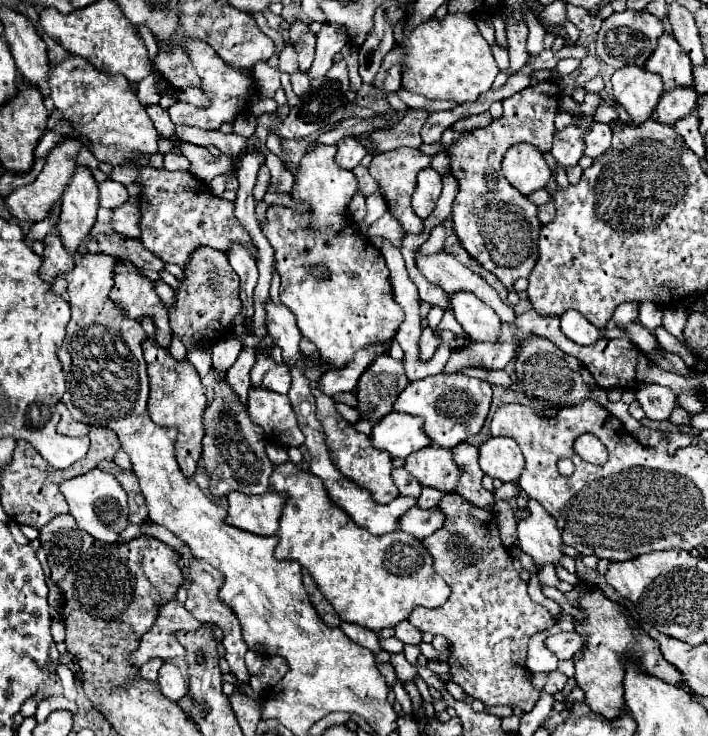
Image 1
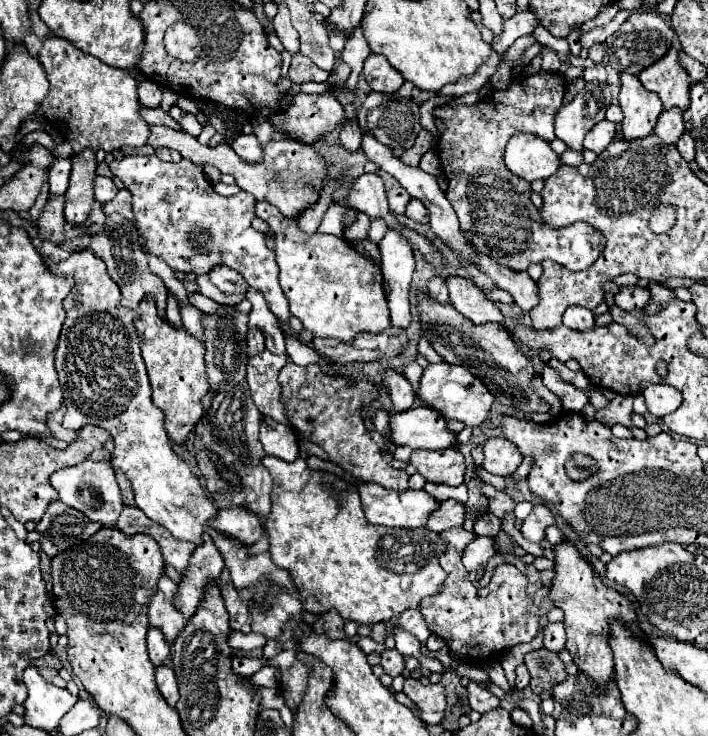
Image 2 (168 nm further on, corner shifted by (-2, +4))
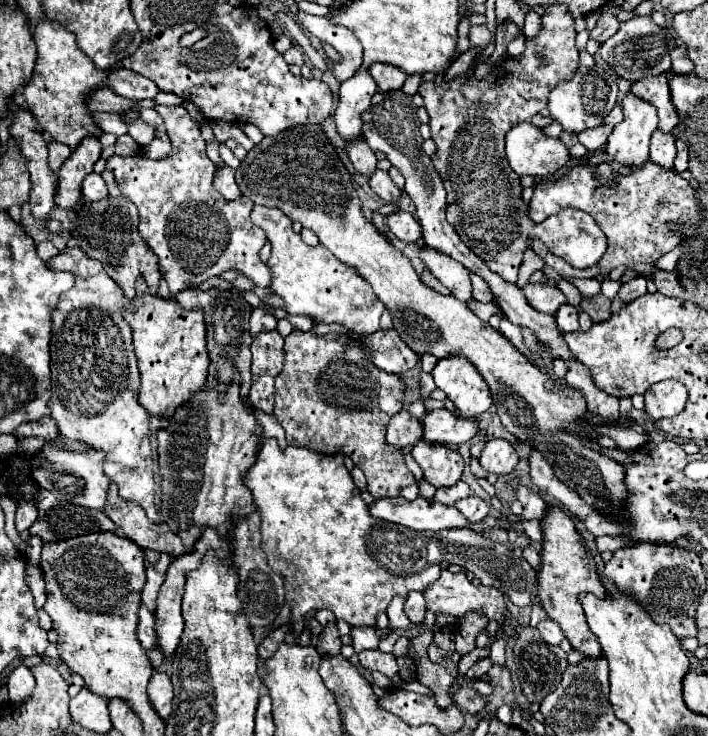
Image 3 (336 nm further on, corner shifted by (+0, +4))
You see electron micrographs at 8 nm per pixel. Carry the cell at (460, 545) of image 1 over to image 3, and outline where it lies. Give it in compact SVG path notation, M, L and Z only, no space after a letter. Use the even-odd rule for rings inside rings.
M442 569L440 579L424 589L424 599L426 599L426 609L432 611L434 615L452 615L456 619L464 619L468 613L480 611L488 617L488 621L504 621L504 613L506 613L506 597L500 589L484 587L484 585L474 587L468 581L466 573L462 571L454 573L454 571Z

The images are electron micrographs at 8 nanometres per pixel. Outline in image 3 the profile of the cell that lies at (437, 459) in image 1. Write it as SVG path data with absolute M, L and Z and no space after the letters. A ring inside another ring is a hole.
M418 441L412 447L412 457L422 467L424 479L434 487L456 485L464 469L462 455L444 445L432 447L432 445L422 445L422 441Z

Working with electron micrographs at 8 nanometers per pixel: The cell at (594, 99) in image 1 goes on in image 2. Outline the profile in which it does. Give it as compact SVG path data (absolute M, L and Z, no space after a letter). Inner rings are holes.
M586 83L568 105L556 111L556 137L562 139L570 149L582 151L584 135L604 119L610 103L612 93L606 85Z

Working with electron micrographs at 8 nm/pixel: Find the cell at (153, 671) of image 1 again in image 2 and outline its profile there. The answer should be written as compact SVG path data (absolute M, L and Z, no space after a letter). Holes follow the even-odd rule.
M148 629L148 653L154 667L158 667L170 653L168 641L164 641L164 633L160 629Z

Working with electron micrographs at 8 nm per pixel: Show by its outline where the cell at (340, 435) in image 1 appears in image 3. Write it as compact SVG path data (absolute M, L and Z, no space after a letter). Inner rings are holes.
M294 329L284 339L284 369L276 377L276 405L274 417L286 431L286 439L294 447L306 447L326 455L348 455L356 467L360 467L368 481L368 491L374 497L400 497L400 491L414 483L414 475L406 467L400 451L386 443L386 425L394 413L404 405L404 385L396 375L374 369L370 361L362 357L358 345L346 345L346 341L334 341L334 333L314 335Z

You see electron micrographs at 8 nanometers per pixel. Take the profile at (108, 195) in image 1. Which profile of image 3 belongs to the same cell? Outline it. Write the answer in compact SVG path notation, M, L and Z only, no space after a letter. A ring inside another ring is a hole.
M90 173L86 181L82 181L82 195L86 201L100 201L108 195L108 187L100 173Z

